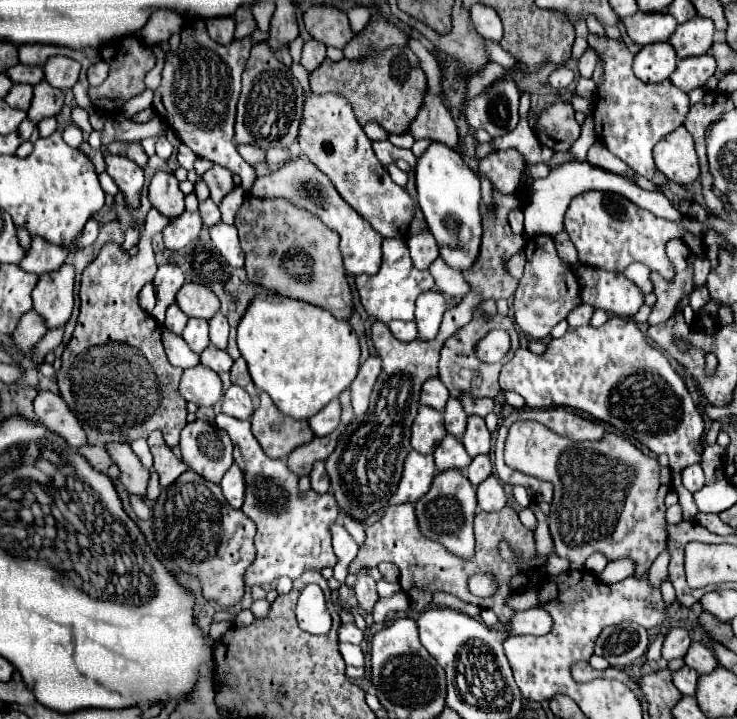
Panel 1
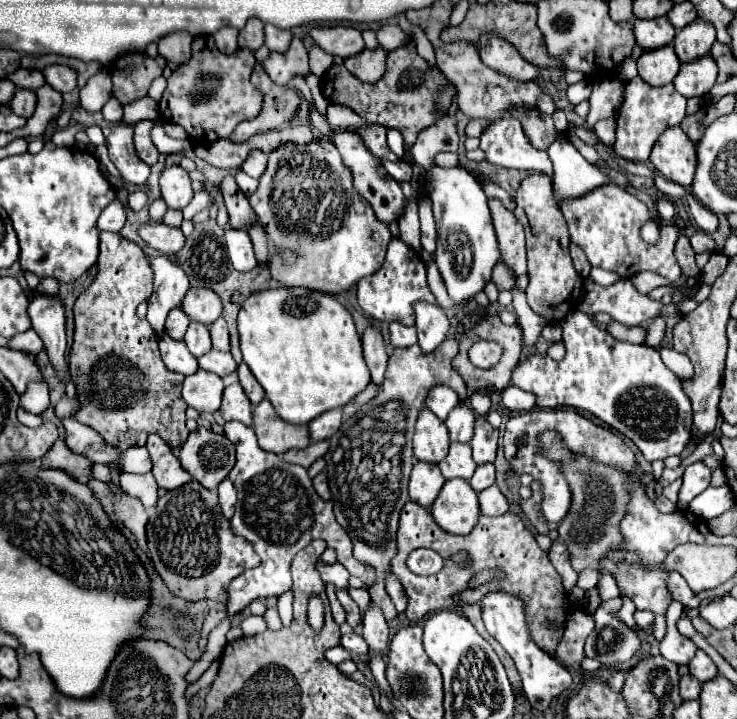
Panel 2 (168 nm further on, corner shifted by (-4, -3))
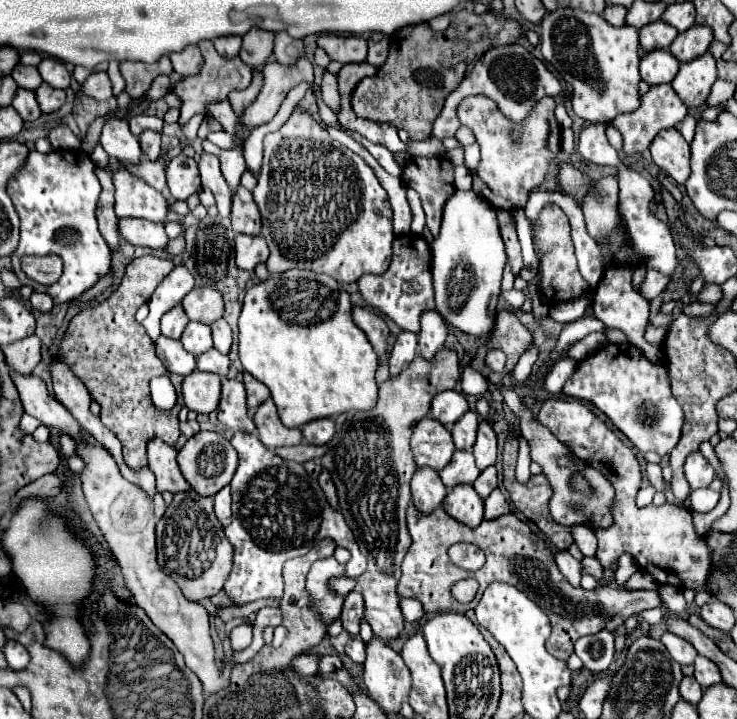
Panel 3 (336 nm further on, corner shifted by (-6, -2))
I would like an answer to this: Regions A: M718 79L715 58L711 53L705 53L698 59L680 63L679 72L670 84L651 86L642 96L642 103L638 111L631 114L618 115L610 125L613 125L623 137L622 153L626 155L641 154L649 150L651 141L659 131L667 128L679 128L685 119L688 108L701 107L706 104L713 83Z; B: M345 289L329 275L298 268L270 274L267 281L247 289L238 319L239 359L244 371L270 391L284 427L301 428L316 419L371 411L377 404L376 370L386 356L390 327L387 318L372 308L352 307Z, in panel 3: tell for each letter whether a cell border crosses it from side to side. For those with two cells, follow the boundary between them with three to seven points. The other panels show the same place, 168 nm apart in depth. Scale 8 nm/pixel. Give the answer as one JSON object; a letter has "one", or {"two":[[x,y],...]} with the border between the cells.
{"A":{"two":[[670,83],[674,93],[688,107]]},"B":{"two":[[352,307],[352,320],[364,332],[380,361]]}}

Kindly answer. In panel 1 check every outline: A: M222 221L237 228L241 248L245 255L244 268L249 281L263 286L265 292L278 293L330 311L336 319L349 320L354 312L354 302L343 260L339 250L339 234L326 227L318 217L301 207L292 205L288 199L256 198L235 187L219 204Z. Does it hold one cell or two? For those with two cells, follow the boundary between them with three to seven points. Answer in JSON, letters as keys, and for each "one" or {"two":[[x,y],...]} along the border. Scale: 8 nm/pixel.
{"A":{"two":[[246,193],[233,219],[234,223]]}}

